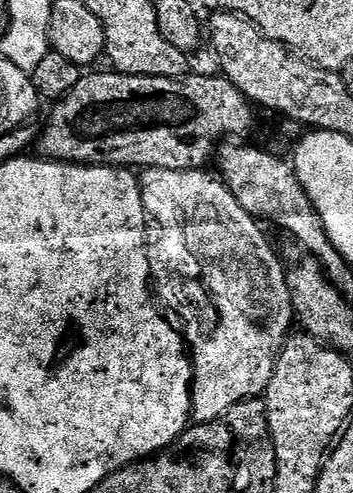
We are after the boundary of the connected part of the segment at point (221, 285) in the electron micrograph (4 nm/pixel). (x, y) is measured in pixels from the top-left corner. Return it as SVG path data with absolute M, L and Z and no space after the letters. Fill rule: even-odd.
M145 169L139 175L144 213L151 221L153 218L160 225L160 239L157 240L156 247L153 245L150 250L150 261L152 263L150 282L154 287L155 297L161 303L164 301L180 317L181 324L179 323L179 325L182 327L184 340L192 360L192 418L197 423L221 418L230 408L234 408L234 404L244 402L248 398L260 398L268 389L272 373L276 371L276 357L290 337L288 329L294 326L292 297L288 291L285 263L280 263L275 248L268 243L267 236L260 231L262 229L261 223L248 215L246 208L242 208L242 204L238 204L236 197L229 192L227 186L215 173L212 173L213 175L208 173L204 170Z

